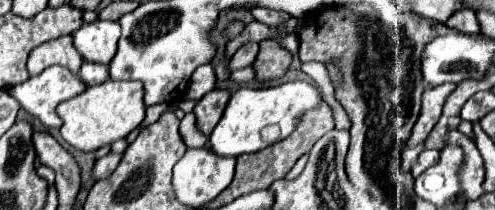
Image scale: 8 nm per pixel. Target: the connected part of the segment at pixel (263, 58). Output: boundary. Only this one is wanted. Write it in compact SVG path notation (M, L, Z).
M277 36L273 40L265 40L259 44L261 50L257 54L257 60L253 62L259 80L279 78L285 74L285 70L291 64L291 54L287 50L283 50L279 44L275 44L275 40L279 40L279 38L283 38L283 36Z

